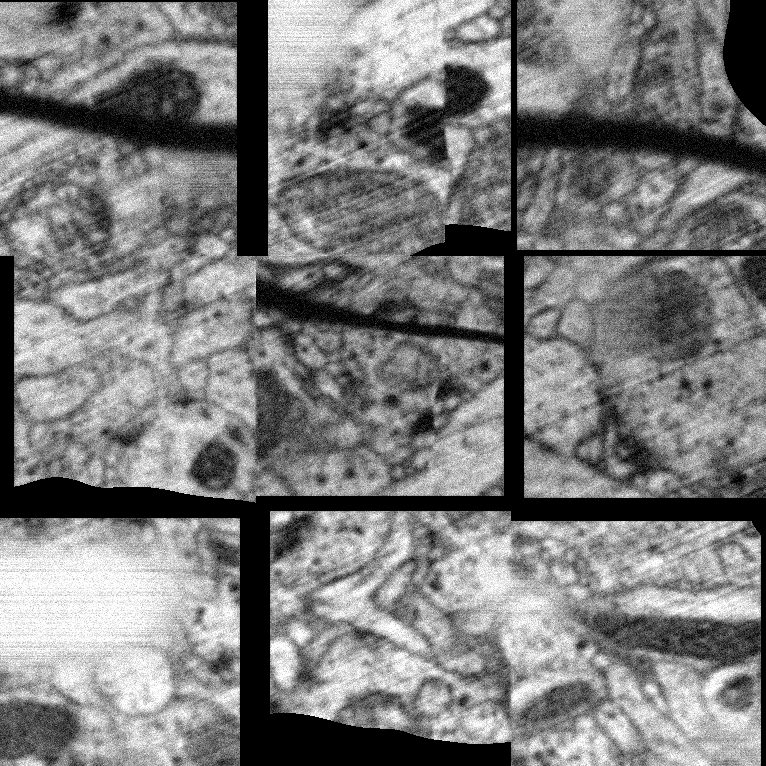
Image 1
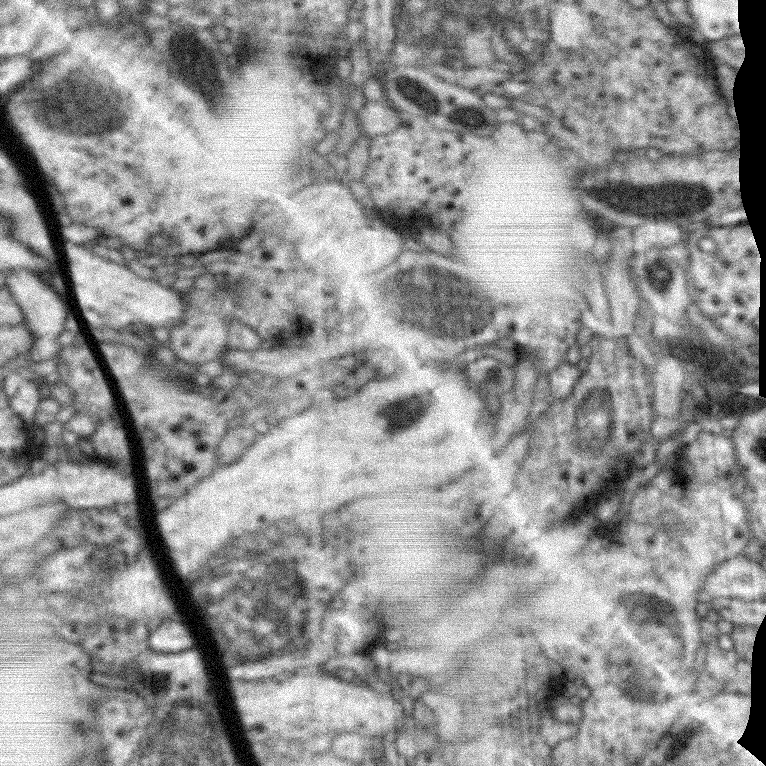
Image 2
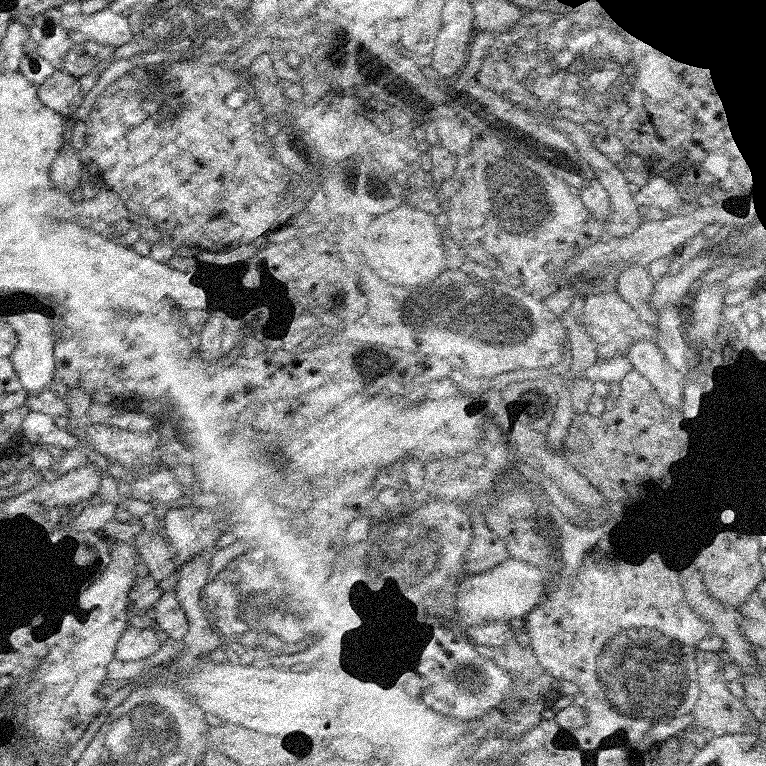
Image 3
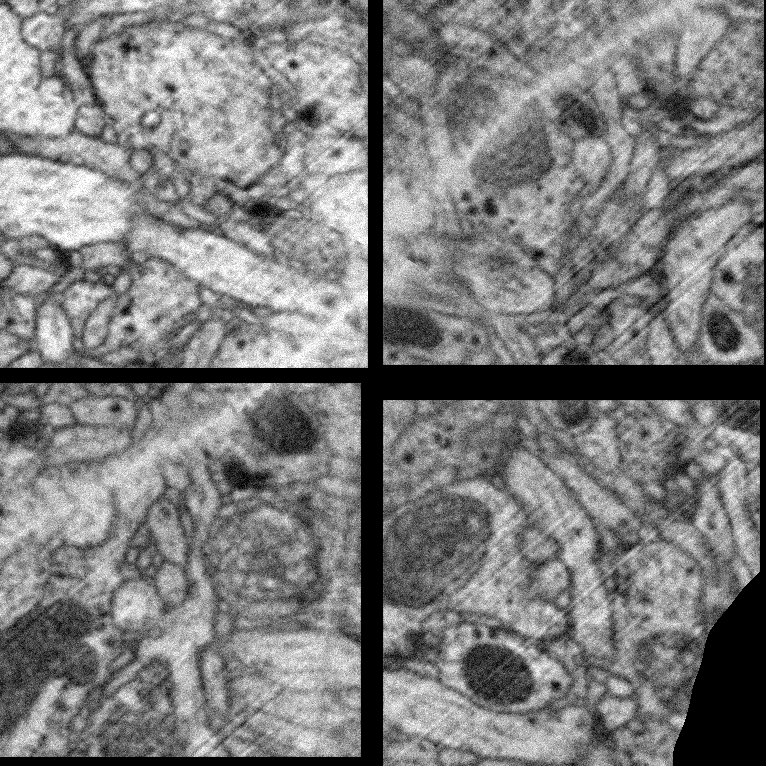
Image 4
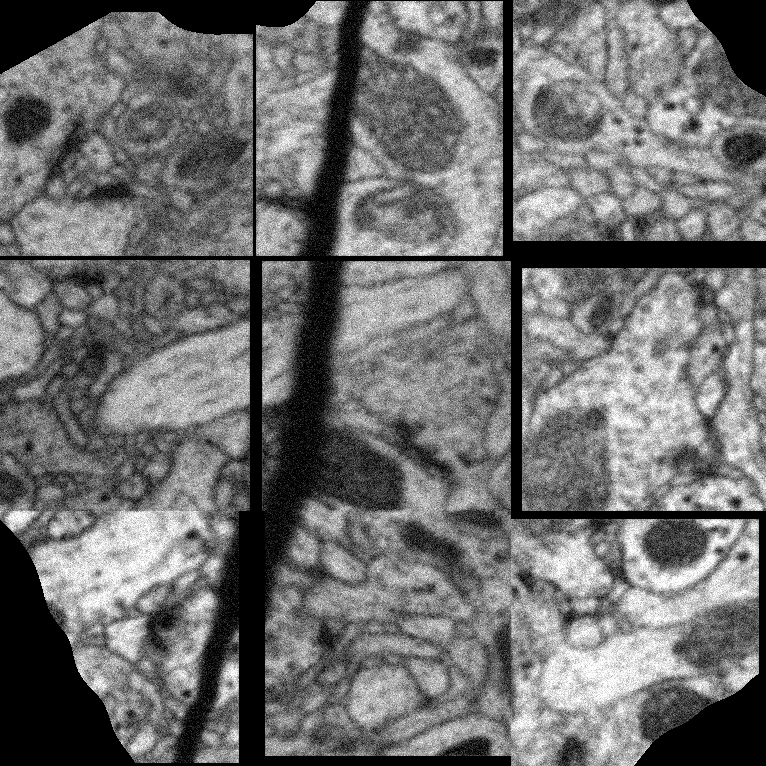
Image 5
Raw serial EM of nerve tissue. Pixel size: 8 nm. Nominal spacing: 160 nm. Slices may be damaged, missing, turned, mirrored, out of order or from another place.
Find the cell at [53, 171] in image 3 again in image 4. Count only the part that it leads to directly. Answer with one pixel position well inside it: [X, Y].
[89, 119]

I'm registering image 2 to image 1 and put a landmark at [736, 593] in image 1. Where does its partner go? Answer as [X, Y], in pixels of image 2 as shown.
[675, 159]

